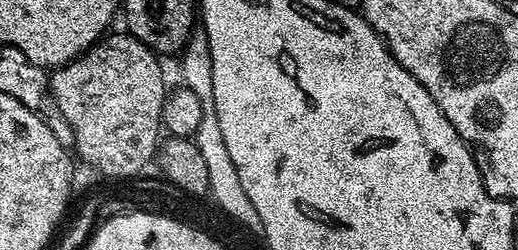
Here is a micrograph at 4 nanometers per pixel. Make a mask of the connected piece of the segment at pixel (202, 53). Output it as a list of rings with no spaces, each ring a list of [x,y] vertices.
[[[197,32],[185,42],[180,51],[181,57],[181,78],[184,89],[195,92],[199,96],[203,112],[201,123],[195,135],[195,141],[199,153],[207,164],[207,173],[212,178],[213,191],[217,199],[226,210],[232,211],[238,218],[245,219],[249,226],[257,226],[257,214],[254,214],[253,207],[249,205],[251,199],[245,198],[242,194],[241,185],[238,185],[237,175],[234,174],[235,164],[231,161],[231,155],[227,152],[227,144],[223,140],[223,131],[219,128],[217,115],[213,113],[213,89],[211,88],[211,52],[209,42],[205,39],[204,33]]]

